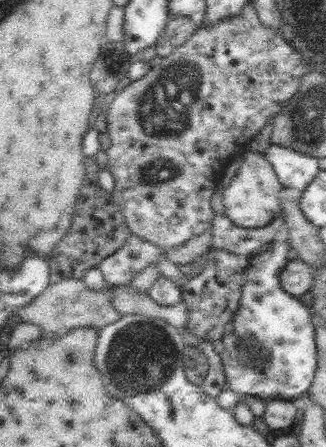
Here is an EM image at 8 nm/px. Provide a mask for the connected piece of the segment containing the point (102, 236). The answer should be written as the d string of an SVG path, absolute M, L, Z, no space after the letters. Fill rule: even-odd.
M85 156L85 170L87 170L87 176L81 186L81 196L75 208L73 224L59 244L55 244L48 258L51 270L50 284L71 277L84 279L87 270L97 267L104 258L117 252L119 247L123 246L127 238L132 235L117 202L112 198L112 193L105 191L100 185L98 178L100 168L95 157Z

